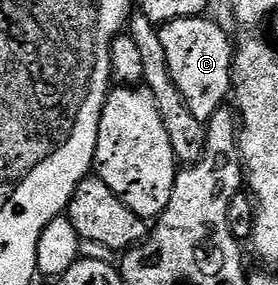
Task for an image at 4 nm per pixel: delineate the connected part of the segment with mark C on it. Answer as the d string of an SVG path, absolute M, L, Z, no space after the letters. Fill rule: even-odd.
M208 17L198 19L183 19L167 23L159 28L162 49L166 49L166 61L170 65L170 73L186 101L190 105L190 113L201 121L207 121L214 117L214 113L225 106L224 98L229 98L232 86L232 56L234 54L233 40L228 40L228 35L216 23L211 23Z

